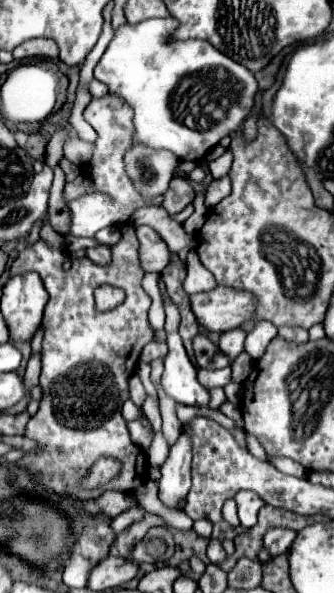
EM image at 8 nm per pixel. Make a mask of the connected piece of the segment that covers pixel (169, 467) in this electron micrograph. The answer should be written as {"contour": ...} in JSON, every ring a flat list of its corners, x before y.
{"contour":[[183,424,179,440,171,446,169,458,161,466,159,500,167,508,181,510,189,490,191,490,191,442]]}

